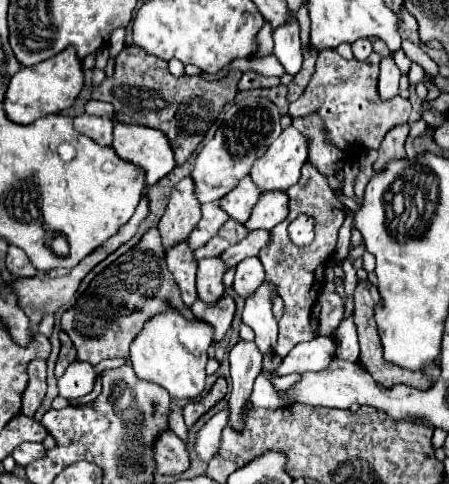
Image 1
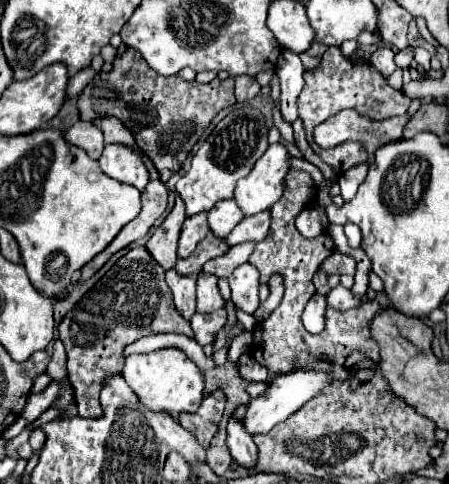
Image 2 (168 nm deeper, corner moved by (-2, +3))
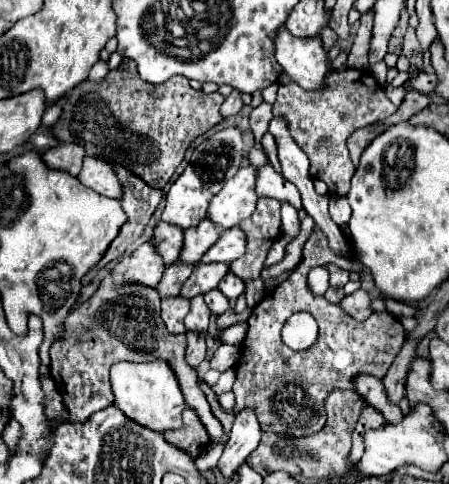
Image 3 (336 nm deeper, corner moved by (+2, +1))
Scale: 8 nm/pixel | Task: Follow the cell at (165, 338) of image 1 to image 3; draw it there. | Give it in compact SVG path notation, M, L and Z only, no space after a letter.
M164 361L152 363L116 363L110 369L110 385L114 393L114 405L138 425L144 425L156 433L164 433L166 429L182 427L182 411L186 409L182 391L174 377L174 371Z

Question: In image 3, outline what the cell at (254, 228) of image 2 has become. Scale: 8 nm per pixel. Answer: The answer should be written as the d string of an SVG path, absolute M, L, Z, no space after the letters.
M234 227L226 229L218 241L204 253L200 263L232 263L234 259L242 257L246 251L246 235Z

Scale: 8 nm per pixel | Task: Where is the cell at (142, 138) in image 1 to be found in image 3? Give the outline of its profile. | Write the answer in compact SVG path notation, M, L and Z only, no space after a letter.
M86 157L82 171L78 173L78 181L82 181L82 185L86 185L88 189L94 189L104 197L114 197L114 199L122 197L122 185L114 169L100 159Z

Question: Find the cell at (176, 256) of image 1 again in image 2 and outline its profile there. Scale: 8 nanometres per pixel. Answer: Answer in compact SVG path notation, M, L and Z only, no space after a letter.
M174 267L166 271L166 283L174 295L174 305L184 319L196 311L196 275L178 275Z

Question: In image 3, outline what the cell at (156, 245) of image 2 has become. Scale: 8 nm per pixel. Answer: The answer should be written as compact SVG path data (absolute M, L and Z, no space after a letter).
M144 243L140 245L130 257L124 257L120 263L114 265L112 277L114 283L138 283L138 285L152 285L156 287L162 279L164 263L162 257L154 251L154 245Z

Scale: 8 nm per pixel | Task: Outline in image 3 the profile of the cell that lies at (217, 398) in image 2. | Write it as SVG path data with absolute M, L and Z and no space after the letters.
M184 409L182 421L184 423L182 423L180 429L164 431L164 439L170 445L174 445L174 447L178 447L178 449L182 449L186 453L190 453L192 457L198 457L204 451L204 447L210 443L208 433L206 433L206 429L202 427L198 415L192 409Z

